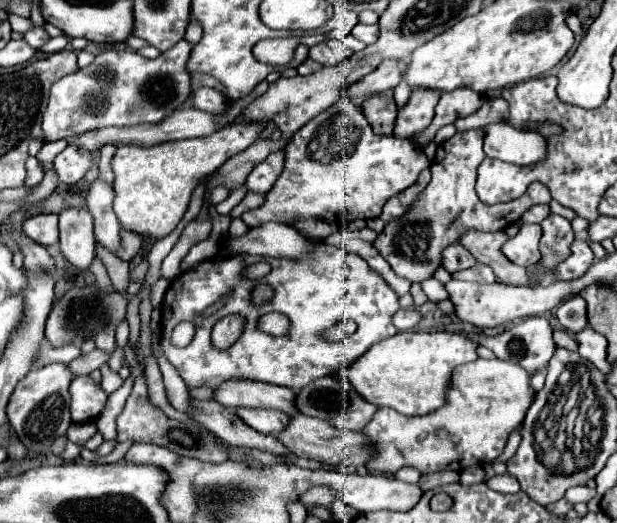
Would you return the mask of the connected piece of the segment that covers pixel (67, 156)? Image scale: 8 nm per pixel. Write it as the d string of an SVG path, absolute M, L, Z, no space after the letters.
M68 144L68 148L54 158L54 168L58 172L60 182L64 184L80 182L88 172L90 164L92 164L90 152L76 144Z

